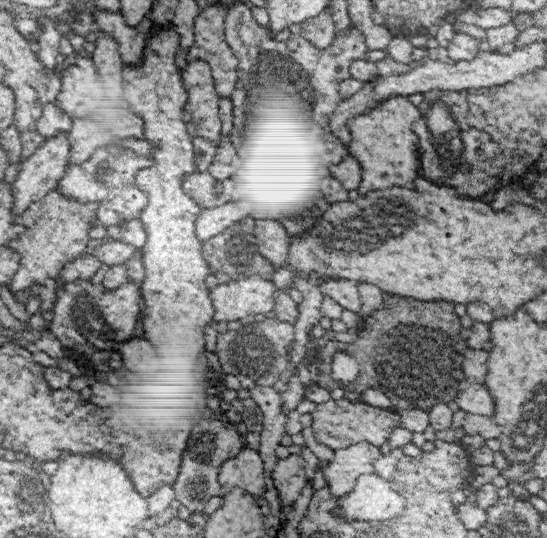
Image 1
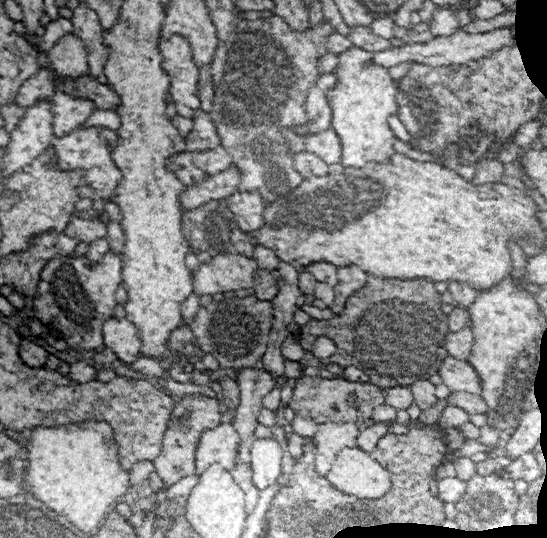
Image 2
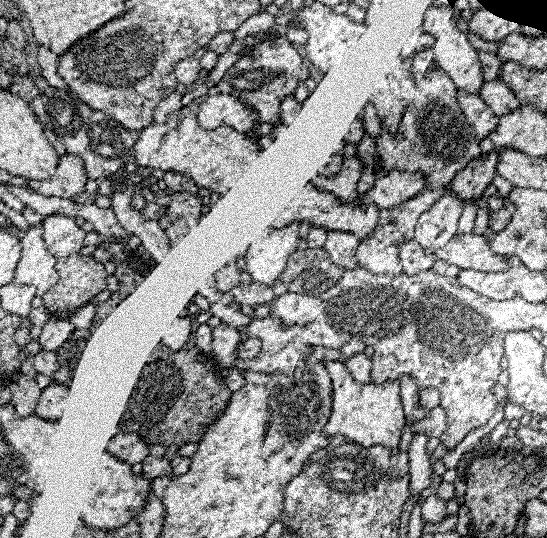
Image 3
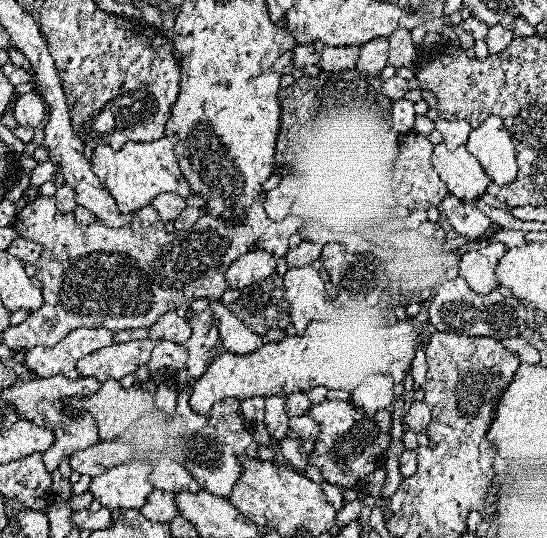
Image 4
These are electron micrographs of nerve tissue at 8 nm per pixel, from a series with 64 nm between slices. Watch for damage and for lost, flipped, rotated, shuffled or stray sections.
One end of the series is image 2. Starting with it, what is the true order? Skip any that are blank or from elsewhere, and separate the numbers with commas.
2, 1, 4, 3

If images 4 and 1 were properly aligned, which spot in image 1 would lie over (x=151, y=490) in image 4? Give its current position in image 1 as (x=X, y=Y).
(x=68, y=120)

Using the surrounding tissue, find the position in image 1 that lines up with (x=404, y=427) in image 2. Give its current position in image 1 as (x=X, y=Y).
(x=425, y=450)

